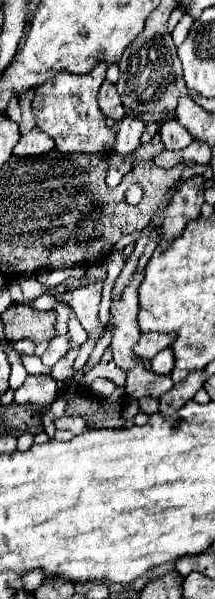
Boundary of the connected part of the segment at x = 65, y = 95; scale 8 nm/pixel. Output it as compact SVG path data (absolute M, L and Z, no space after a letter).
M98 64L90 74L76 76L68 72L60 72L46 86L36 88L34 96L34 116L38 120L38 128L44 130L56 142L56 150L62 154L84 152L84 154L110 154L114 148L116 132L110 132L106 126L106 116L100 112L96 104L96 92L106 80L106 64Z

